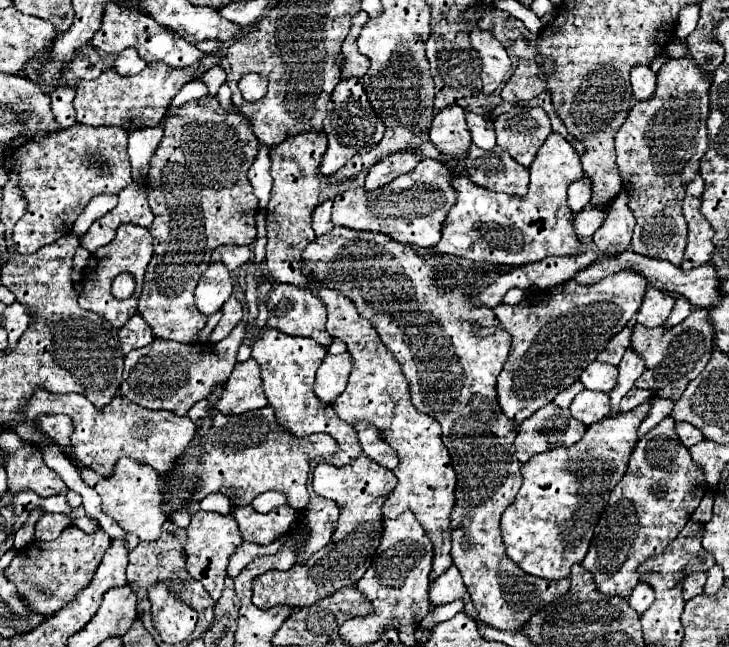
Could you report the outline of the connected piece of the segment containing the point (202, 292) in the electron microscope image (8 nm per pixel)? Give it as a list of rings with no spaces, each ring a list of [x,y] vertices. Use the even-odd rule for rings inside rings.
[[[211,262],[195,288],[195,306],[203,316],[213,316],[215,312],[221,310],[231,292],[233,292],[231,272],[223,264]]]

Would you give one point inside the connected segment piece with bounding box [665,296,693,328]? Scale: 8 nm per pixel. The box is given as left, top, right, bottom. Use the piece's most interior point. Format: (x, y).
(682, 308)

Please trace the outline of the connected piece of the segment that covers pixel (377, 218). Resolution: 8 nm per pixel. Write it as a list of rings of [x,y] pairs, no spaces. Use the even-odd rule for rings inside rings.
[[[423,158],[415,170],[409,174],[397,176],[391,184],[385,184],[373,192],[367,192],[363,186],[349,188],[335,196],[333,204],[333,224],[335,226],[347,226],[353,230],[369,230],[369,232],[385,232],[393,236],[399,242],[411,242],[421,248],[433,248],[441,238],[441,224],[451,208],[455,204],[455,190],[451,188],[451,176],[445,172],[443,164],[433,158]]]

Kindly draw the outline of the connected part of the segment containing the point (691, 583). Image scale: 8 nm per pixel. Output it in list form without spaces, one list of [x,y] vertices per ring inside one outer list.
[[[693,572],[693,574],[685,576],[685,580],[683,580],[683,600],[691,600],[693,596],[701,594],[703,584],[705,584],[705,572]]]

